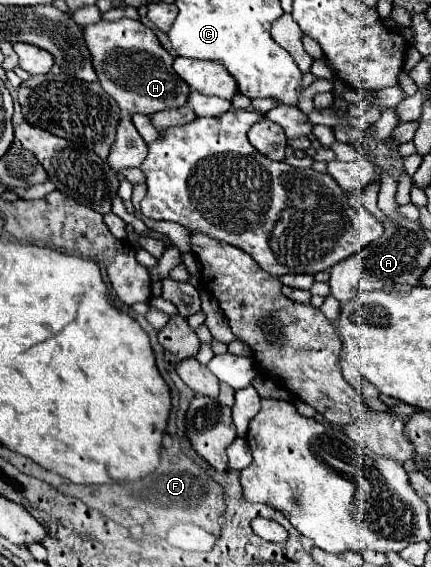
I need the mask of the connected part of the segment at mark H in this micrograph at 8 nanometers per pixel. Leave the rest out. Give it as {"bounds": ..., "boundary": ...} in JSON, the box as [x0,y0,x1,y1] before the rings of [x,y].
{"bounds":[83,20,189,114],"boundary":[[[99,20],[95,24],[83,26],[83,40],[91,52],[93,68],[101,82],[101,88],[117,100],[121,110],[129,114],[153,114],[167,108],[185,106],[189,96],[189,86],[175,74],[173,56],[163,50],[153,30],[143,26],[139,20]]]}

